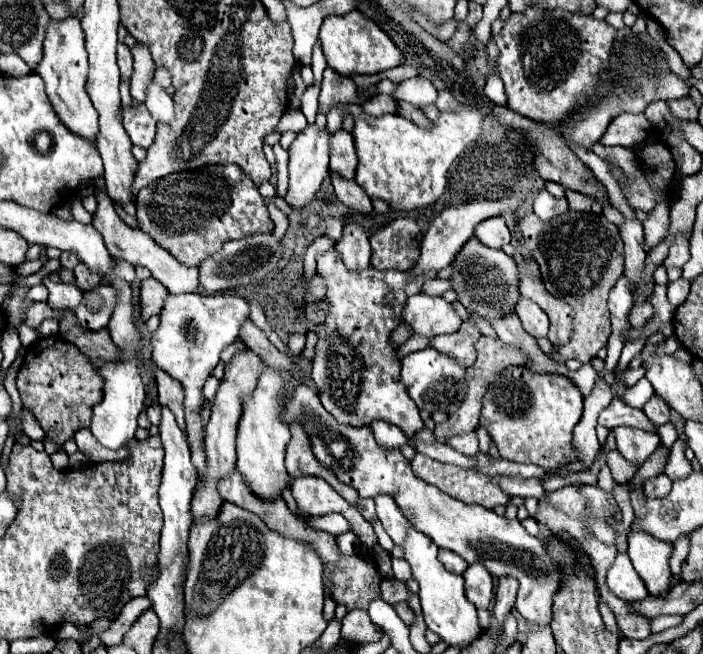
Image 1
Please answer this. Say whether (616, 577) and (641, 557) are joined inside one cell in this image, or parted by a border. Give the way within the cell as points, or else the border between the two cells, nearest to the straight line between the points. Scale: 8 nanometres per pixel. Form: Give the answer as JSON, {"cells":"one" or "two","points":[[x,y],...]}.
{"cells":"two","points":[[627,553],[650,595]]}

